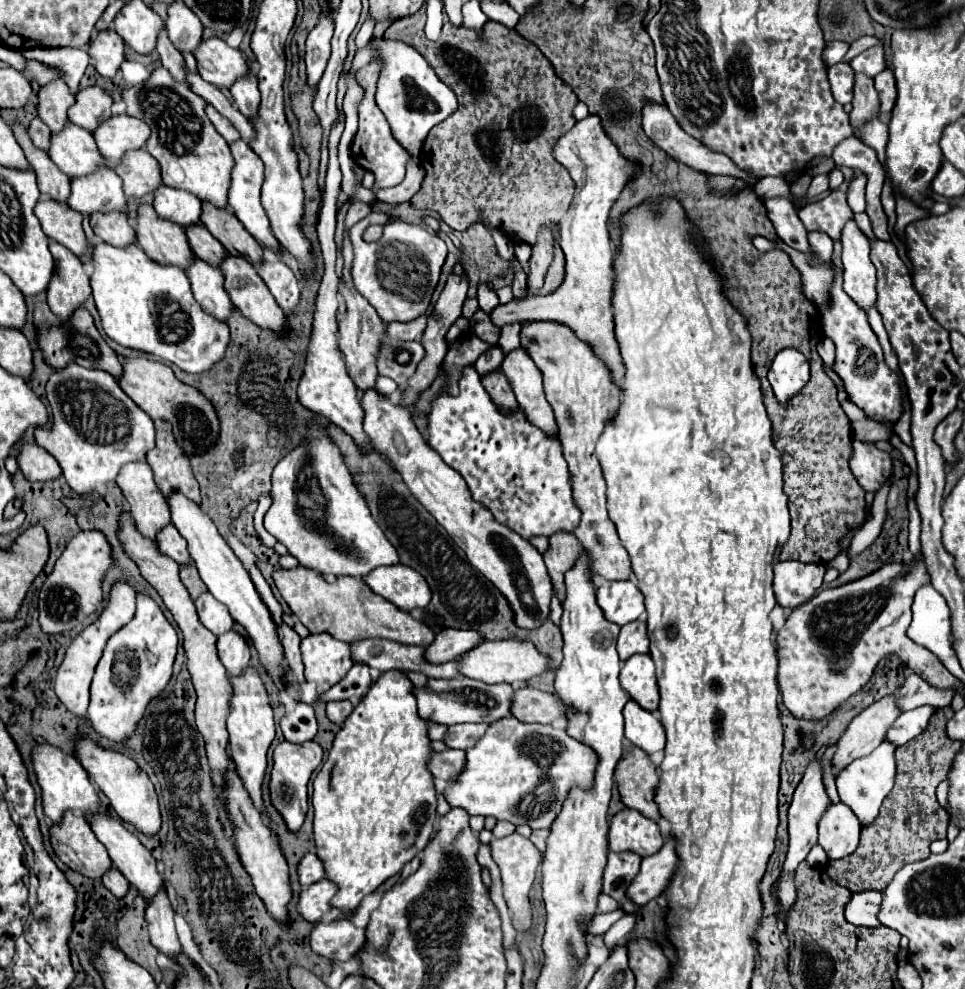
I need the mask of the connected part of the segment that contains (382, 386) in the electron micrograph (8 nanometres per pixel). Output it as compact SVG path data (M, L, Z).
M378 377L378 381L376 381L376 391L378 391L378 395L390 397L396 389L398 389L398 385L396 385L392 379L388 379L388 377Z

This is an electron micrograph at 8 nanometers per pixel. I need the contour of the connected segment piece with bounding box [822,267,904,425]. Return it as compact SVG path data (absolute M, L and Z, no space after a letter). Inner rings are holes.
M836 267L836 281L832 287L832 303L828 311L822 313L824 333L836 345L834 373L842 379L848 399L858 405L868 419L884 425L896 425L904 413L904 393L902 381L896 371L884 363L880 343L868 325L866 311L862 311L844 291L842 291L842 271Z

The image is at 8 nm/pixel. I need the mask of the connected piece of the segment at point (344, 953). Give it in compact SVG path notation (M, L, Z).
M336 919L332 923L316 923L310 933L310 947L326 959L348 961L364 939L364 929L356 929L350 919Z

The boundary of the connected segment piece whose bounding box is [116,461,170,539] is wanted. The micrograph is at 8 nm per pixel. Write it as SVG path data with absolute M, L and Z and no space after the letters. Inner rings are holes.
M136 461L124 465L116 477L116 485L122 489L140 533L156 539L156 533L170 521L170 511L164 495L154 483L148 463Z

